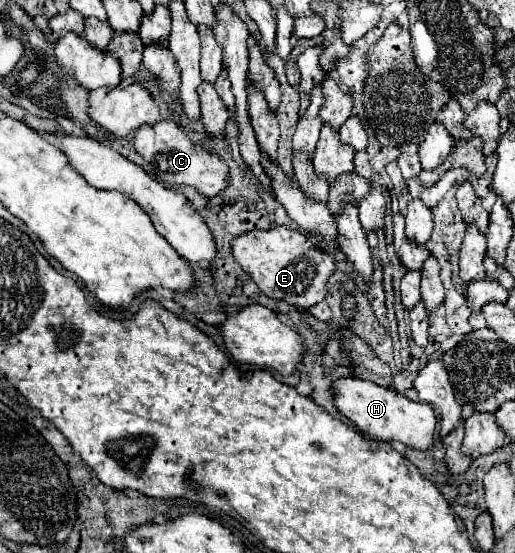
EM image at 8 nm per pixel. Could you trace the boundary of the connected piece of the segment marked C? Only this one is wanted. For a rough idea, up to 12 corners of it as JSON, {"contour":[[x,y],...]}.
{"contour":[[173,121],[139,127],[133,147],[165,185],[205,197],[227,165]]}

